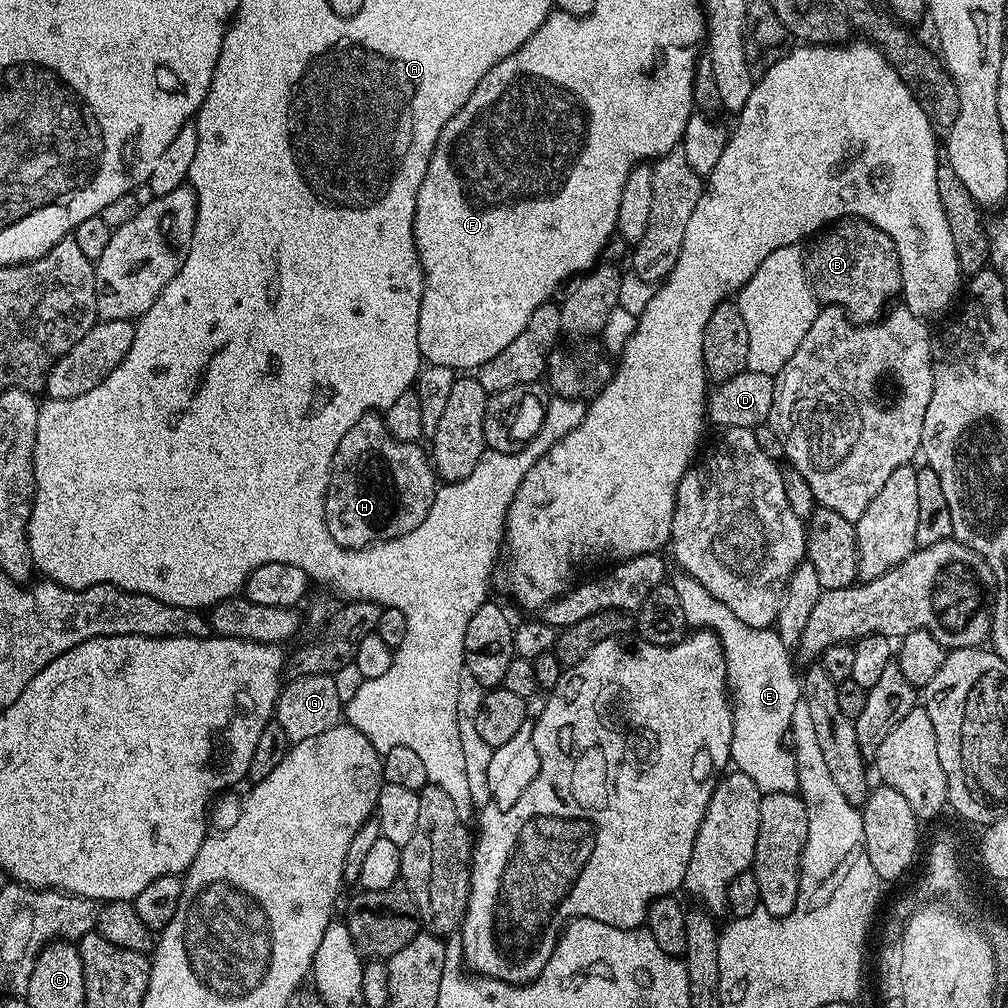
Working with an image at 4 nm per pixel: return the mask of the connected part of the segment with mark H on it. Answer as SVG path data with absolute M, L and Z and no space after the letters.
M364 414L359 420L353 420L349 428L344 429L342 434L342 442L336 444L334 450L334 458L330 461L330 471L328 473L328 493L322 502L322 515L326 518L326 526L328 527L328 538L333 540L337 548L369 548L372 544L378 544L381 540L393 540L402 534L410 534L410 530L414 530L421 522L428 517L430 510L434 506L434 498L438 487L438 477L436 469L432 466L429 453L420 449L419 443L411 444L410 442L402 442L398 438L394 438L388 433L388 427L384 424L383 415L380 414Z

